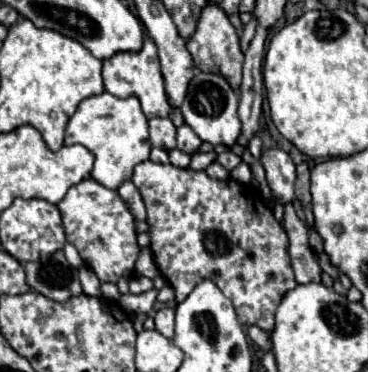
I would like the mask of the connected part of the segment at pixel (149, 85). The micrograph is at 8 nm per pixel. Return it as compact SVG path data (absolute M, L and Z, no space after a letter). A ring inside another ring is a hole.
M146 35L144 39L144 47L138 53L116 53L114 57L104 61L102 67L102 77L104 77L104 89L116 97L128 97L128 95L136 95L142 103L142 111L148 119L152 117L168 117L176 127L180 127L184 123L182 119L182 111L178 107L172 107L166 95L166 87L164 87L164 77L160 71L160 61L158 61L158 53L156 53L156 45L152 43L152 39Z

